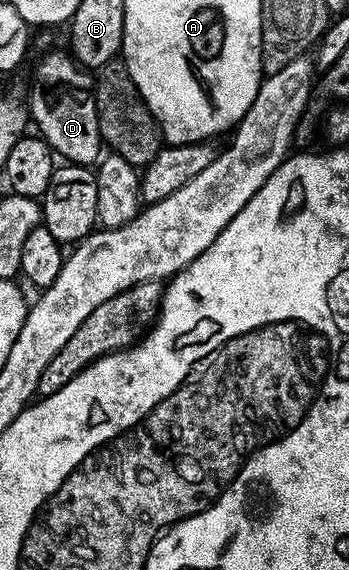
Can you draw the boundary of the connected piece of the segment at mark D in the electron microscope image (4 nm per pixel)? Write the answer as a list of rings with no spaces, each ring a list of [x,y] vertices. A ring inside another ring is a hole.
[[[71,53],[48,54],[36,66],[32,74],[32,95],[26,98],[26,106],[30,111],[31,121],[36,122],[39,137],[43,138],[57,155],[60,154],[65,163],[91,167],[101,157],[102,139],[98,128],[98,112],[96,96],[92,89],[94,78],[85,67],[81,66]]]

